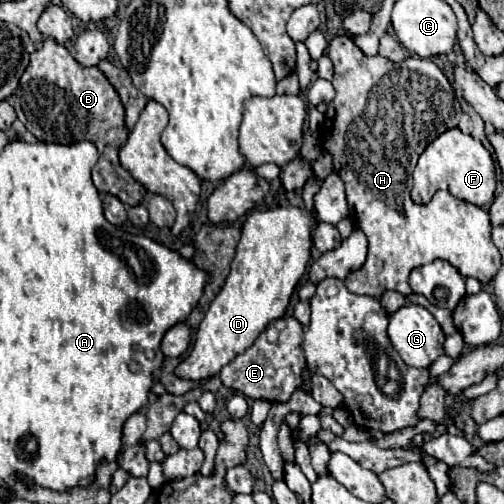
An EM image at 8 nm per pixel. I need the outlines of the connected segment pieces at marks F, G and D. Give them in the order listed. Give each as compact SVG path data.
M451 128L443 132L419 156L417 168L413 172L411 198L415 204L429 204L429 200L436 191L442 190L443 186L455 198L461 198L475 206L485 206L493 202L493 192L495 192L493 158L479 140L463 134L459 128Z
M407 304L405 308L399 308L391 318L389 318L389 328L387 328L389 340L403 358L403 362L411 368L429 368L439 356L443 356L443 342L445 334L437 320L431 316L431 312L419 304Z
M297 206L255 210L245 220L231 272L199 324L191 354L175 370L179 378L203 380L219 374L225 364L255 342L271 320L285 314L297 282L307 272L313 230L315 222L311 212Z

